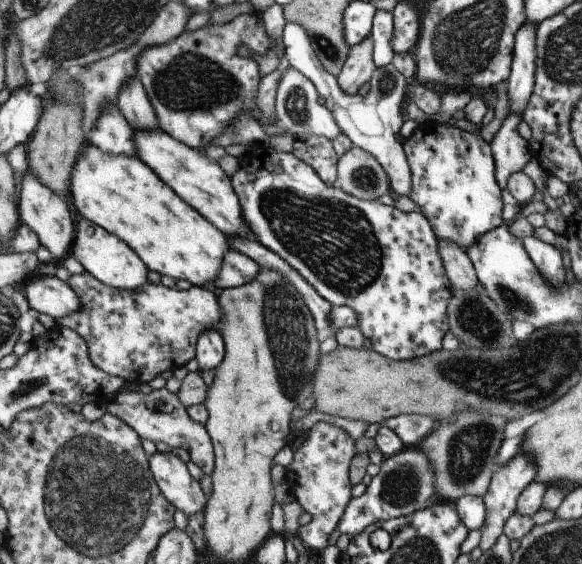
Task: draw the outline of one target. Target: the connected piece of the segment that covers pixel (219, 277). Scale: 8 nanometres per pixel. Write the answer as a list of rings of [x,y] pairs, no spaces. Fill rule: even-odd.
[[[228,249],[222,257],[212,290],[218,292],[225,288],[243,285],[258,271],[258,265],[249,256]]]

